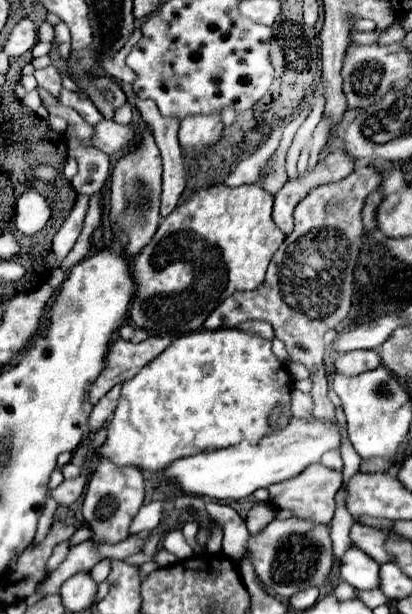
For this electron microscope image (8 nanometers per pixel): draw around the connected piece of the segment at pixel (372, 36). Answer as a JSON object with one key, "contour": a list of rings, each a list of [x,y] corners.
{"contour":[[[376,29],[371,32],[355,32],[350,34],[350,42],[357,44],[374,44],[378,41],[381,31]]]}

